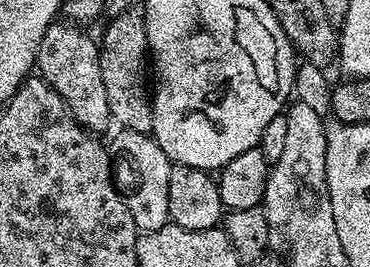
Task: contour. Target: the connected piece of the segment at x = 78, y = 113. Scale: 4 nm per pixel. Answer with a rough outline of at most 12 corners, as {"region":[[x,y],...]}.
{"region":[[51,23],[35,70],[87,131],[113,118],[97,40]]}

